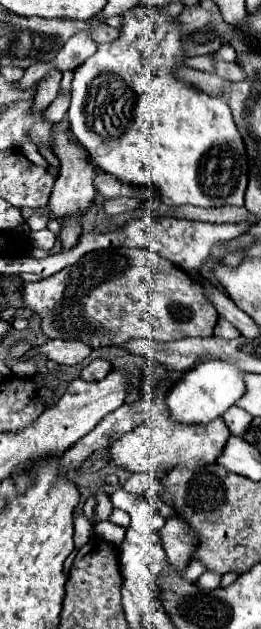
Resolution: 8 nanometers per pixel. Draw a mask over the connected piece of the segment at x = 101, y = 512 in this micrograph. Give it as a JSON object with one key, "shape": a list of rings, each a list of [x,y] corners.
{"shape":[[[101,488],[97,490],[96,494],[97,506],[95,508],[95,522],[94,524],[98,524],[102,521],[108,520],[113,506],[110,502],[110,496],[106,494]]]}

